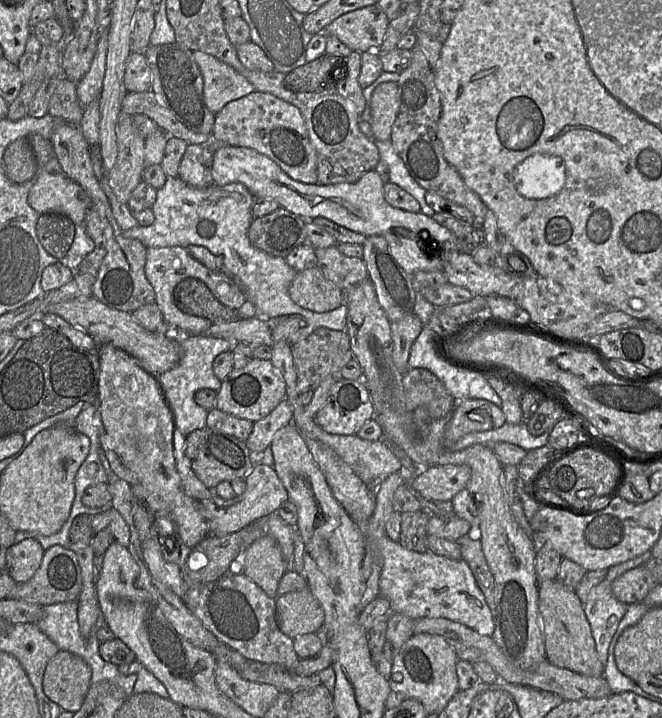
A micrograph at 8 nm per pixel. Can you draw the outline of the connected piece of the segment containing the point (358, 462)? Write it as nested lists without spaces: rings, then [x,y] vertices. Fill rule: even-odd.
[[[316,422],[314,436],[333,449],[353,469],[356,475],[372,489],[374,495],[379,483],[385,477],[399,472],[401,469],[400,460],[394,455],[384,440],[369,441],[360,438],[358,435],[330,434],[323,430]]]

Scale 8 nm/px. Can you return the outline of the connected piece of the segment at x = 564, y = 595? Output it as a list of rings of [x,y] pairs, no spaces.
[[[558,579],[539,581],[538,600],[544,630],[546,660],[555,666],[585,676],[602,677],[604,665],[598,657],[583,603],[575,591]]]

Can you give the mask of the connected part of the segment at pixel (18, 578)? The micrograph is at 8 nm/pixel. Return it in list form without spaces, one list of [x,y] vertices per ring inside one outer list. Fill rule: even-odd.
[[[26,538],[6,549],[6,573],[18,584],[29,581],[39,568],[44,549],[33,538]]]

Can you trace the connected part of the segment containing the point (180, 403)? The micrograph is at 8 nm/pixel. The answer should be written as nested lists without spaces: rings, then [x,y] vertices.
[[[203,333],[180,335],[178,340],[182,353],[179,364],[159,374],[158,378],[171,405],[177,430],[186,437],[195,430],[206,428],[208,411],[195,401],[195,393],[201,389],[213,391],[220,389],[222,381],[213,372],[213,361],[219,354],[232,351],[235,343],[238,342],[207,336]]]

